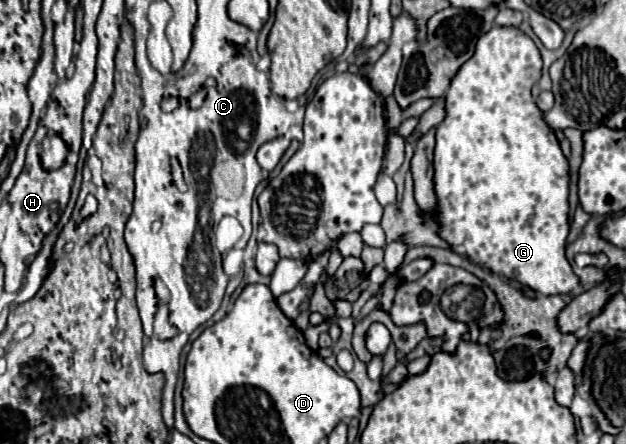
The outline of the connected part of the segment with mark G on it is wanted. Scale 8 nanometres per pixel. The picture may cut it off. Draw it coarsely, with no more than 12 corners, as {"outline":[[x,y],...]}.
{"outline":[[519,28],[477,42],[437,126],[439,236],[571,294],[569,162]]}

